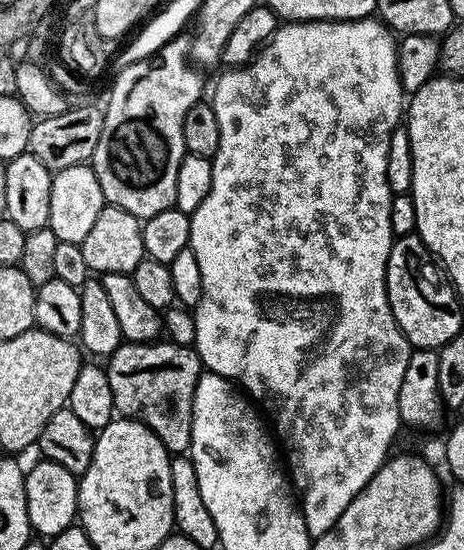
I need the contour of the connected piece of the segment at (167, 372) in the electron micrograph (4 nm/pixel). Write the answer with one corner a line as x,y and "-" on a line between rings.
124,341
105,363
109,377
109,389
113,389
115,410
120,416
136,419
143,423
166,445
168,452
187,453
191,450
193,437
193,393
197,389
197,381
205,368
194,346
182,347
179,343
128,343

